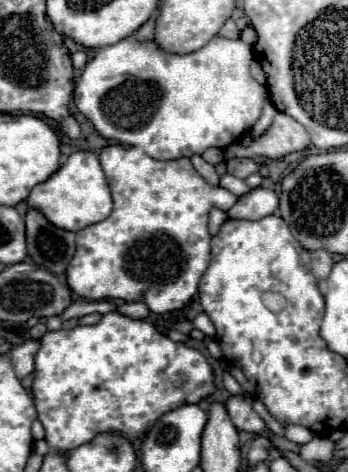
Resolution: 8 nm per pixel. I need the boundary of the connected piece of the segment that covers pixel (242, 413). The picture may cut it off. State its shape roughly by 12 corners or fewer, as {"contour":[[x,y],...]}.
{"contour":[[230,395],[226,411],[238,431],[268,433],[252,397]]}

